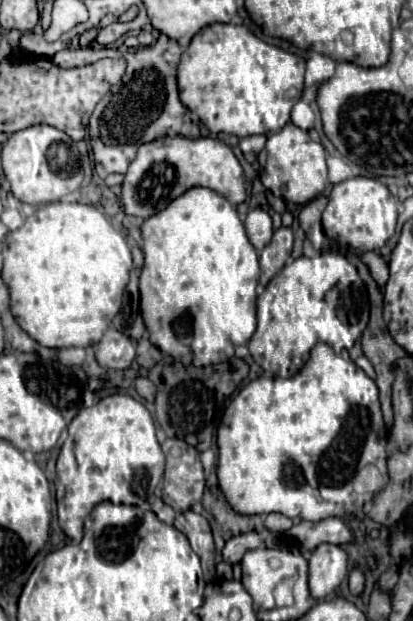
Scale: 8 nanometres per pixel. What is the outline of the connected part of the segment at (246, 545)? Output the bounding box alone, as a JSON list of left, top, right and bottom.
[223,531,261,563]

